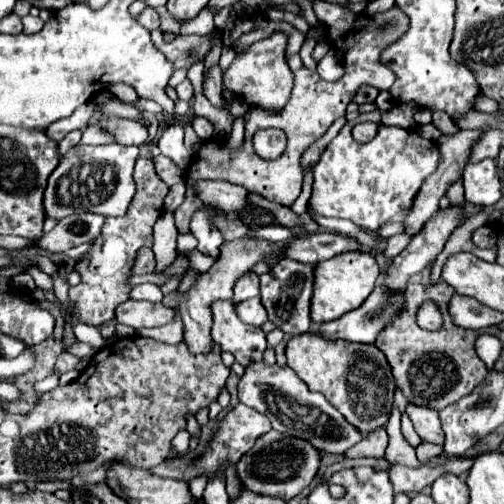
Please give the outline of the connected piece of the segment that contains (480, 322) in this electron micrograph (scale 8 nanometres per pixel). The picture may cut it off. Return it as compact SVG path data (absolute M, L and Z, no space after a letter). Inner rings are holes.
M455 294L451 298L451 306L449 306L455 324L463 326L463 328L485 328L491 326L495 322L499 322L499 312L487 308L485 304L479 304L477 300L467 300L467 296L459 296Z

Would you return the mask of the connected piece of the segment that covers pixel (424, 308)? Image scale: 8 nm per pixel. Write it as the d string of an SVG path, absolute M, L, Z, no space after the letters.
M427 300L417 310L417 324L423 330L439 330L443 326L443 314L433 300Z

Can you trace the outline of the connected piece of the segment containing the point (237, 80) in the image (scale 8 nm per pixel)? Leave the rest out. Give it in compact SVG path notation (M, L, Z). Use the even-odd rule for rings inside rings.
M273 34L271 38L251 44L247 50L235 54L231 66L223 74L223 88L231 90L237 98L247 104L261 106L269 112L281 112L289 100L293 88L293 72L285 62L287 38L283 34Z

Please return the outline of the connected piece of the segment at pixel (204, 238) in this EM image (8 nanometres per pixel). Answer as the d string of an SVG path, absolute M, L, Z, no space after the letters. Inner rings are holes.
M205 204L203 208L199 208L195 212L195 216L191 218L191 234L199 240L197 250L203 250L211 256L219 256L219 246L223 244L223 236L219 232L219 228L213 224L213 218L219 216L219 210Z

